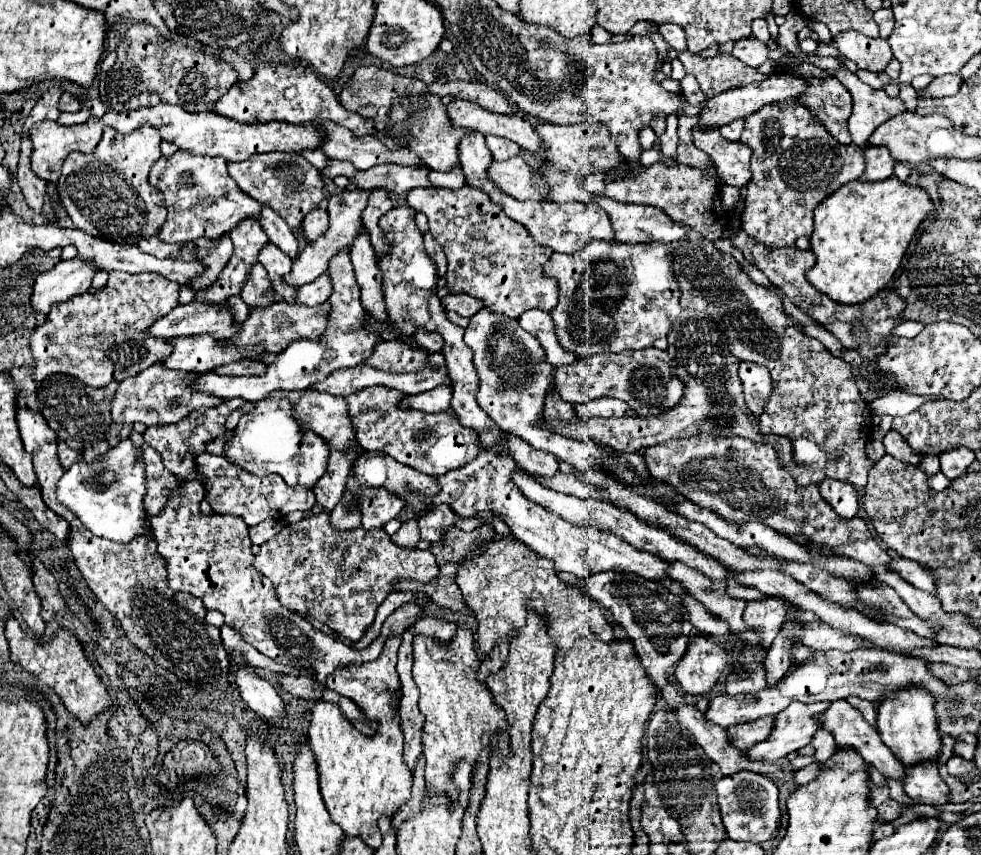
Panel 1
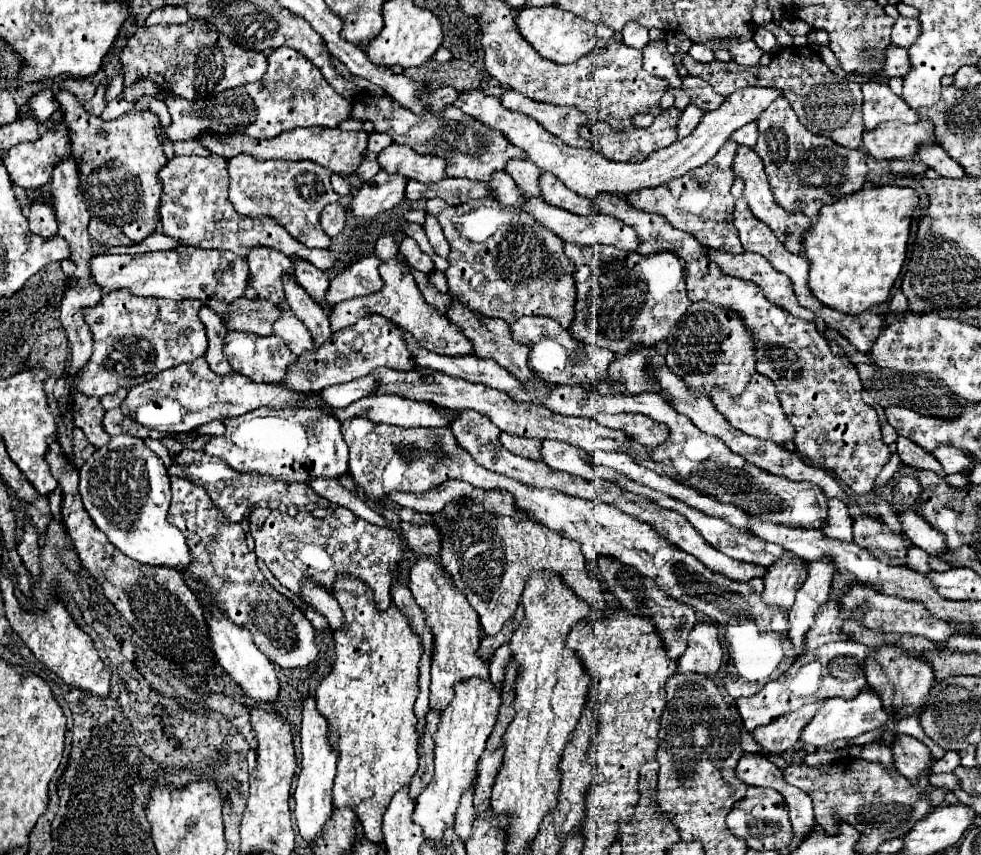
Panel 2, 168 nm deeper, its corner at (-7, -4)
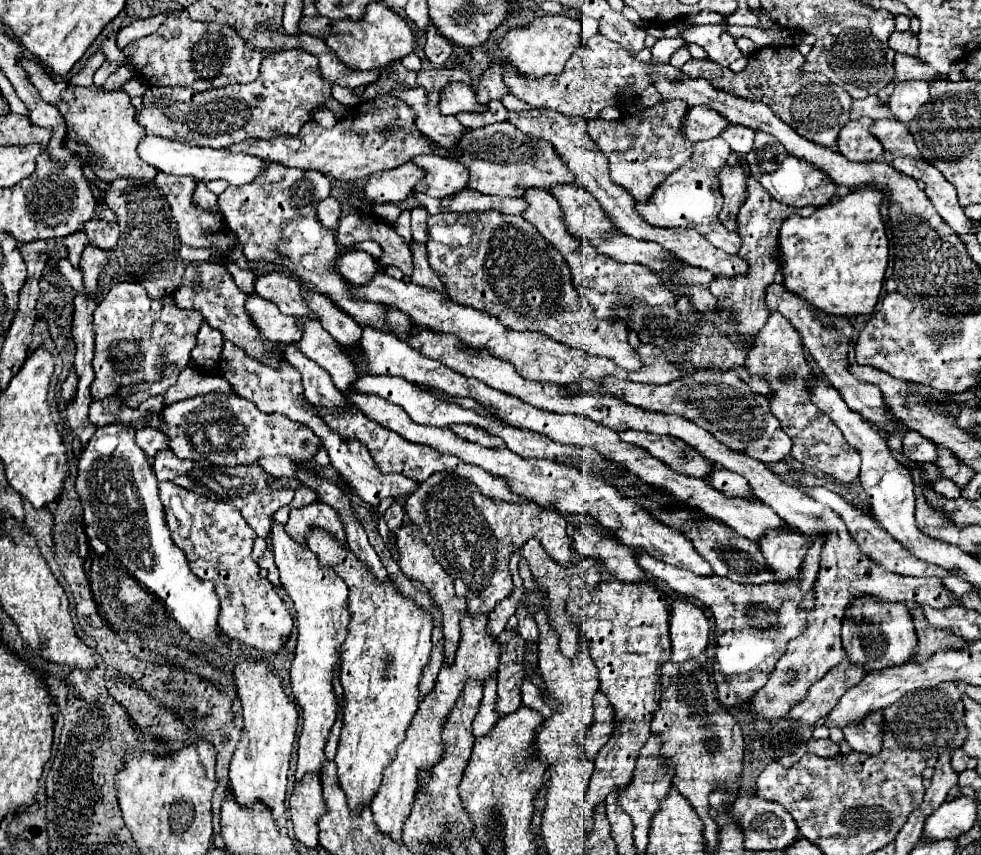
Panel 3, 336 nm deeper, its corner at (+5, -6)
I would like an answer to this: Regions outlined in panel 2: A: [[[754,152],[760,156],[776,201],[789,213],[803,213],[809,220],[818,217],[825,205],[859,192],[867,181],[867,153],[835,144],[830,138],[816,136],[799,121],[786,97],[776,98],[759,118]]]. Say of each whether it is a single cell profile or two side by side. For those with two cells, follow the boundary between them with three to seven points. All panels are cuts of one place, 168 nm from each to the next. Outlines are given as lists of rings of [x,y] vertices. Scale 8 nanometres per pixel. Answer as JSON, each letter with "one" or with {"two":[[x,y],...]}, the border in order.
{"A":"one"}

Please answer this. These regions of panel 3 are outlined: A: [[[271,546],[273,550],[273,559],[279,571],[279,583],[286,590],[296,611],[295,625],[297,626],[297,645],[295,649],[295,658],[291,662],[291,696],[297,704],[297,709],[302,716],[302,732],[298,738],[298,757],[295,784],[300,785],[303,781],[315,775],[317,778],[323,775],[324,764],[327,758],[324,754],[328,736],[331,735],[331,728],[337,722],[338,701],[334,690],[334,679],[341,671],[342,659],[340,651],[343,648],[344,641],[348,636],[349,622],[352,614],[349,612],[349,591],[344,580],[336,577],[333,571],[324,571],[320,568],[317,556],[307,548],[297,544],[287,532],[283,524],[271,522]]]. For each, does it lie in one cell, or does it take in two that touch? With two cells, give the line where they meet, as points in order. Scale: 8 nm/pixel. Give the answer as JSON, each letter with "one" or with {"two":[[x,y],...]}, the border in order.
{"A":"one"}

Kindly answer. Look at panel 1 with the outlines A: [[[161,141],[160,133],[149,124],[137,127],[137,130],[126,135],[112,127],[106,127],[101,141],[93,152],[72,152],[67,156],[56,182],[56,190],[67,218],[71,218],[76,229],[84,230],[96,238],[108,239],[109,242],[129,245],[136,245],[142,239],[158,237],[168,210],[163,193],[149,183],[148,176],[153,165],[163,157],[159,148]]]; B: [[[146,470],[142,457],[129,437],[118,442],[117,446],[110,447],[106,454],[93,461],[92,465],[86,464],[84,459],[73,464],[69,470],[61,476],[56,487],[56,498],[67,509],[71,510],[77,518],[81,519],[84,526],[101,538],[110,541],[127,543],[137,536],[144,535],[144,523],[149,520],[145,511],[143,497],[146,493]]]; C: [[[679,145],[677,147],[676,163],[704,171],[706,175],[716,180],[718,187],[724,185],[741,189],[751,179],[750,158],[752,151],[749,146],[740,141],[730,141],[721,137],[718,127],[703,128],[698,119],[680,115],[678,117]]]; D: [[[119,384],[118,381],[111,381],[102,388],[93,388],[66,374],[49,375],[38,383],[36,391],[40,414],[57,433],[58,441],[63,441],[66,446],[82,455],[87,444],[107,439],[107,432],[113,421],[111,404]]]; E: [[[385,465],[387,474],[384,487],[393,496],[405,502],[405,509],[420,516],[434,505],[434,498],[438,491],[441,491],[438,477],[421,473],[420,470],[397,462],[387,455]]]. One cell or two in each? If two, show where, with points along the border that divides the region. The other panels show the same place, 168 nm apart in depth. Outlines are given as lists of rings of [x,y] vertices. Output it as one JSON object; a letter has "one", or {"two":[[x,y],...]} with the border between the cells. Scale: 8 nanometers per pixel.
{"A":"one","B":"one","C":{"two":[[697,122],[690,129],[691,139],[709,156],[719,179],[724,184]]},"D":"one","E":"one"}

